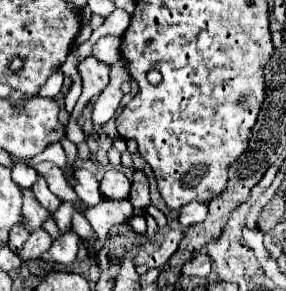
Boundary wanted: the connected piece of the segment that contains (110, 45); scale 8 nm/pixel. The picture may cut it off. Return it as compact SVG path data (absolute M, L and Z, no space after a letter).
M100 37L92 47L92 57L112 65L120 59L120 37Z

